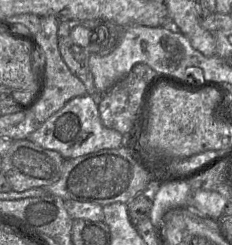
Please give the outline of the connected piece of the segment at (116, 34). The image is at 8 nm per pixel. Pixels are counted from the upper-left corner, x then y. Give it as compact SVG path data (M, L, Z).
M71 19L71 20L60 20L59 22L59 26L58 26L58 31L57 31L57 39L58 39L58 48L61 54L61 57L63 59L63 61L65 62L65 64L68 66L68 68L70 69L70 71L77 76L81 82L85 85L86 90L87 90L87 94L95 97L97 99L97 103L98 103L98 98L99 98L99 91L96 88L95 84L94 84L94 76L90 70L89 67L89 58L90 55L92 54L99 54L99 55L107 55L109 54L112 50L114 50L122 41L123 38L123 30L124 28L119 26L118 24L115 24L113 22L110 21L106 21L106 20L79 20L79 19Z

